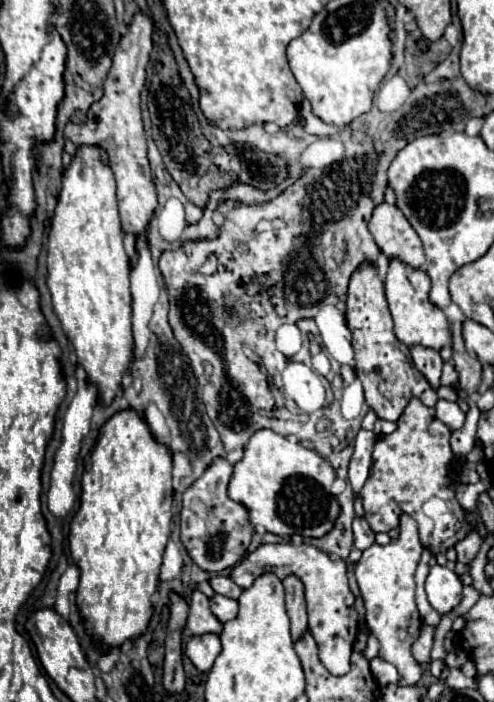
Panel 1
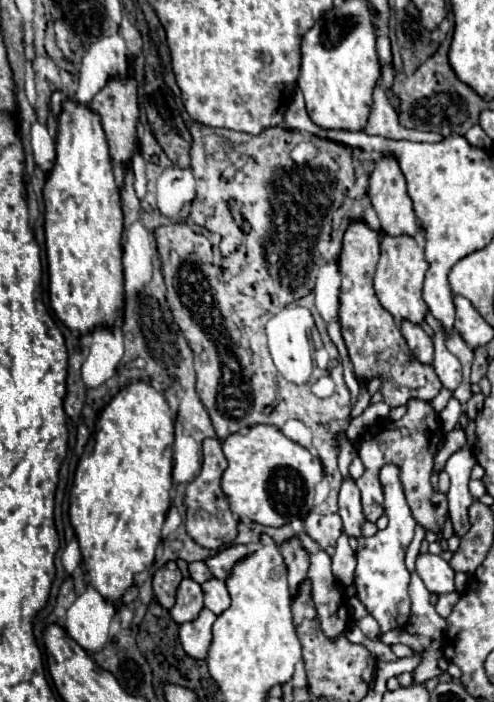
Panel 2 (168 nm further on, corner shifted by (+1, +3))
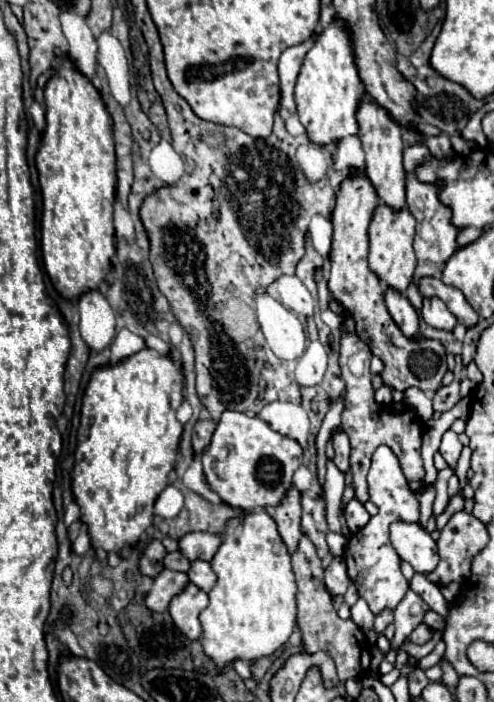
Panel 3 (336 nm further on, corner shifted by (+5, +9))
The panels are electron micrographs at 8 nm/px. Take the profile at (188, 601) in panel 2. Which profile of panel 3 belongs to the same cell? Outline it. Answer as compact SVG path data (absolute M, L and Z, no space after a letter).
M163 568L155 578L151 590L145 594L145 604L149 610L165 612L169 606L169 600L179 594L189 584L189 578L183 572L173 572Z

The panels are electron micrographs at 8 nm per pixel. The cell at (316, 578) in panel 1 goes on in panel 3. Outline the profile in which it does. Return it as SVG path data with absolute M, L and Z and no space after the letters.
M189 532L189 536L181 536L179 552L189 560L211 560L221 544L221 536L207 532Z

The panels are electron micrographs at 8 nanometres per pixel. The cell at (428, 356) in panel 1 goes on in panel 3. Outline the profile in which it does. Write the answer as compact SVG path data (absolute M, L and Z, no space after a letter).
M393 288L385 290L385 306L395 320L395 324L401 328L401 332L409 338L419 338L419 316L417 310L411 306L405 294L393 292Z

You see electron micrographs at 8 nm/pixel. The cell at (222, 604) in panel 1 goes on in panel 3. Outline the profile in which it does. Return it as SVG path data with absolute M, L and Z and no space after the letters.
M193 560L187 576L189 576L189 580L191 580L193 584L197 584L197 586L199 586L201 590L205 590L205 592L209 592L209 590L213 588L215 580L217 580L215 572L211 570L211 564L205 562L205 560Z

